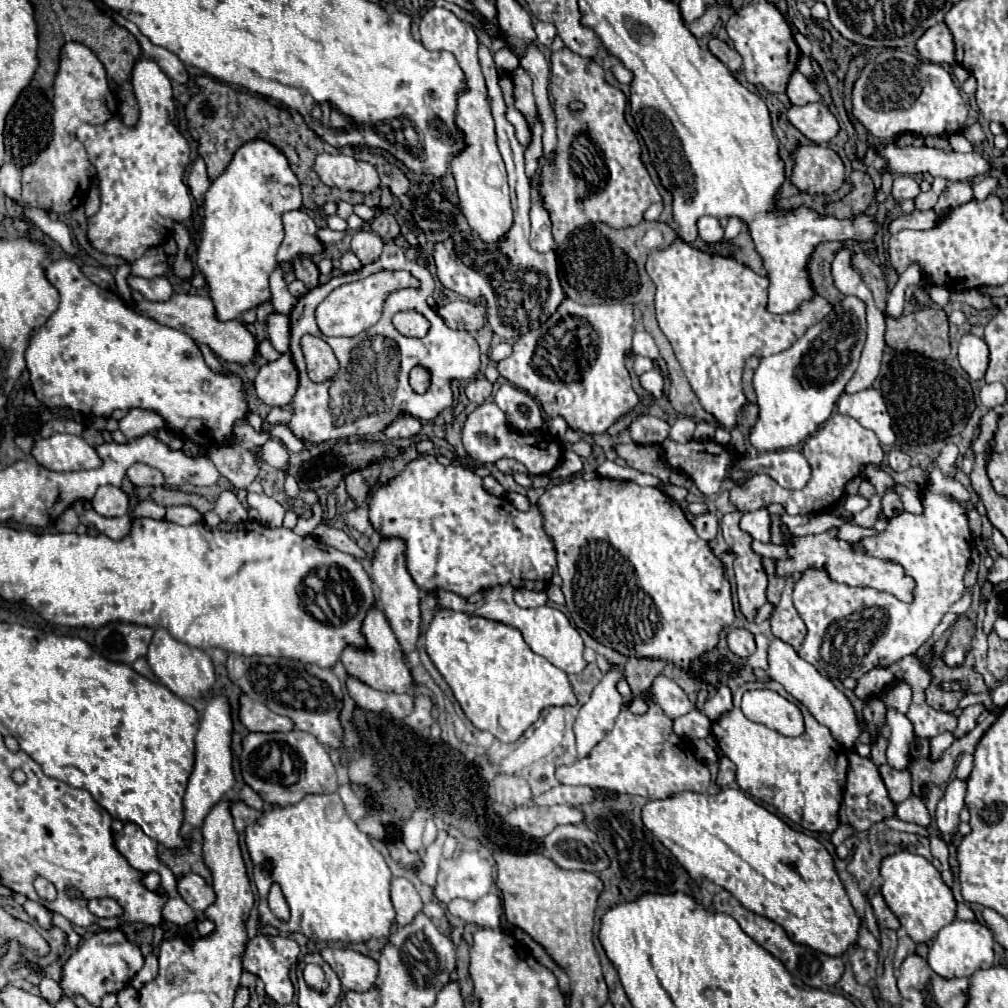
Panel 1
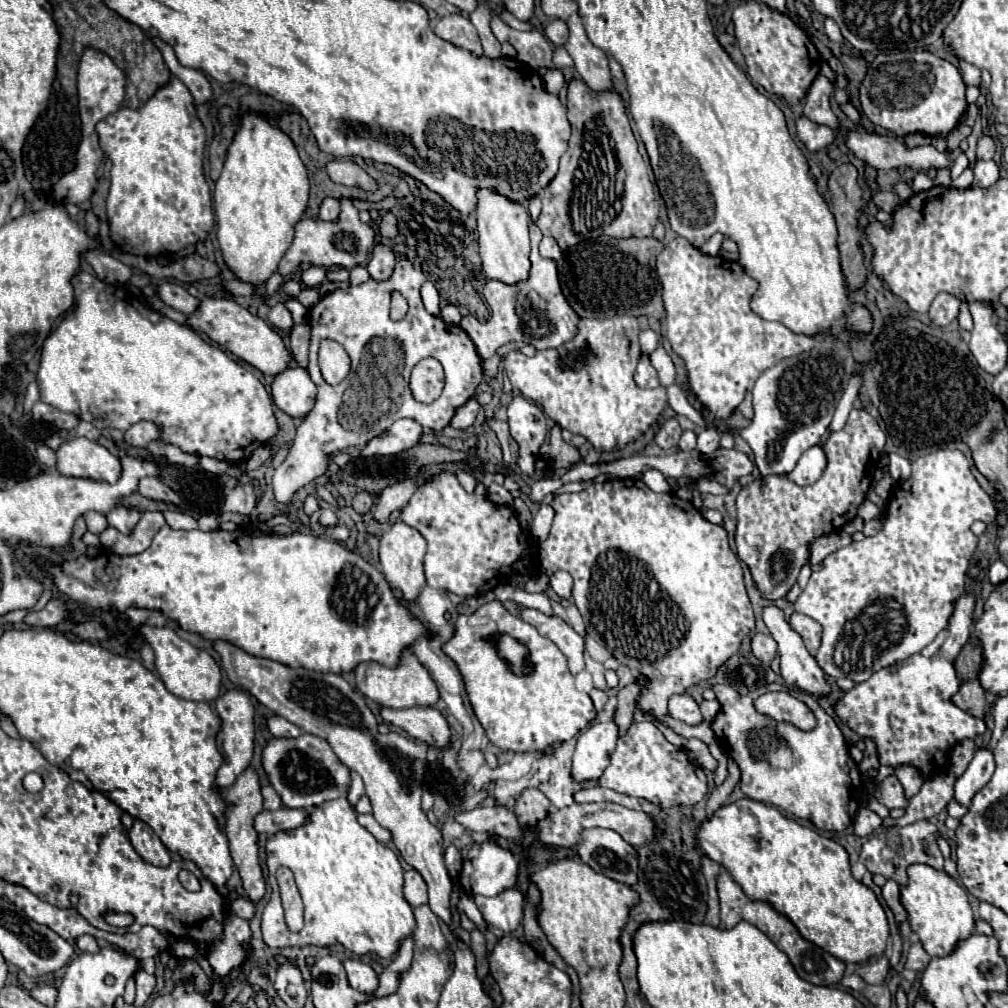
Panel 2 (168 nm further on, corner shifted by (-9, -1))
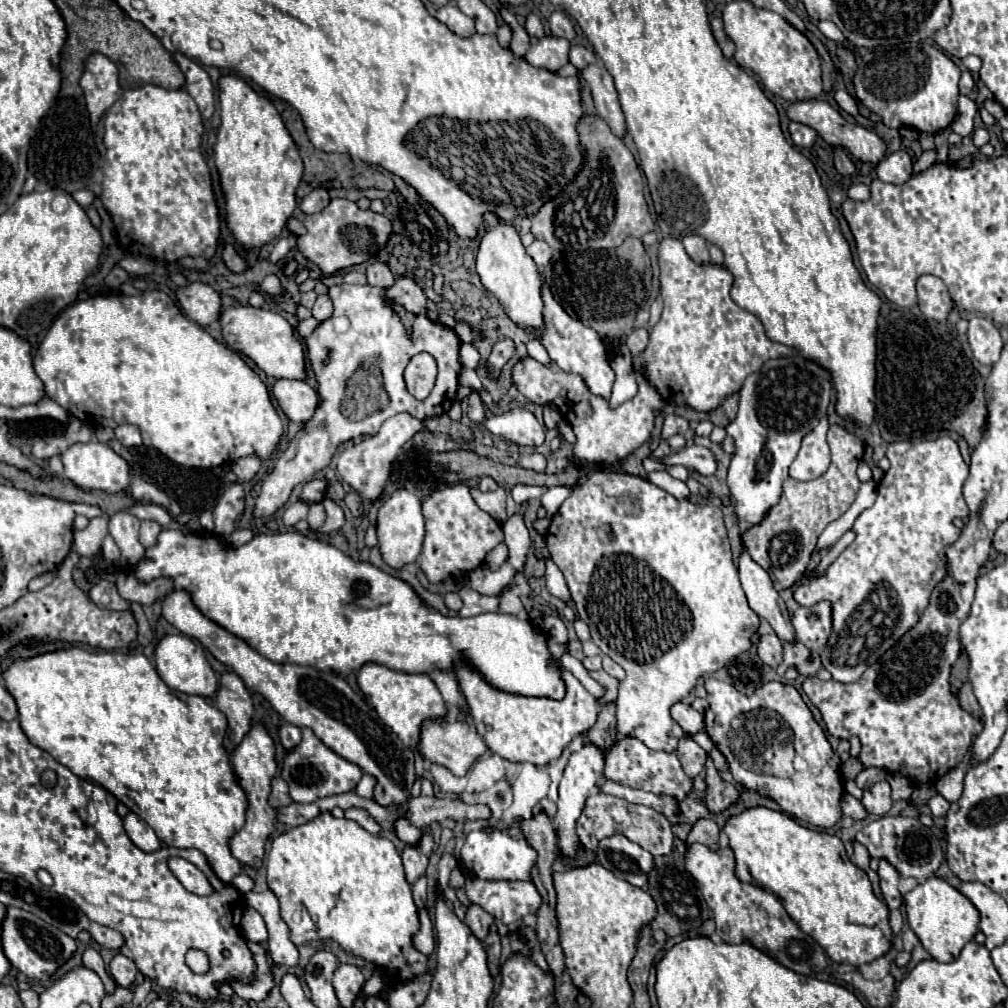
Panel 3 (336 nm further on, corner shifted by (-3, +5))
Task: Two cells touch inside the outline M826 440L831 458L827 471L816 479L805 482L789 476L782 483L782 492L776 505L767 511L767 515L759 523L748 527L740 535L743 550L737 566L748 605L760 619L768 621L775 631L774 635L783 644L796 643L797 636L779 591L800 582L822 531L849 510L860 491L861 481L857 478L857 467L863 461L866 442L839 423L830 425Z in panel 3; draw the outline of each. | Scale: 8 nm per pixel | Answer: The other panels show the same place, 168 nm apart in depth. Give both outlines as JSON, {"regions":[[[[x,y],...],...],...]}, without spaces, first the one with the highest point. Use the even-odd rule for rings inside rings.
{"regions":[[[[839,423],[830,425],[826,440],[831,458],[827,471],[816,479],[805,482],[789,476],[782,483],[782,492],[776,505],[767,511],[767,515],[759,523],[748,527],[740,535],[742,548],[755,563],[767,571],[773,581],[773,588],[778,592],[800,582],[822,531],[849,510],[860,491],[861,481],[857,478],[857,467],[863,461],[866,442]]],[[[746,550],[739,558],[738,573],[748,605],[760,619],[768,621],[774,635],[784,643],[796,643],[797,636],[785,602],[773,588],[773,581],[767,571],[753,561]]]]}

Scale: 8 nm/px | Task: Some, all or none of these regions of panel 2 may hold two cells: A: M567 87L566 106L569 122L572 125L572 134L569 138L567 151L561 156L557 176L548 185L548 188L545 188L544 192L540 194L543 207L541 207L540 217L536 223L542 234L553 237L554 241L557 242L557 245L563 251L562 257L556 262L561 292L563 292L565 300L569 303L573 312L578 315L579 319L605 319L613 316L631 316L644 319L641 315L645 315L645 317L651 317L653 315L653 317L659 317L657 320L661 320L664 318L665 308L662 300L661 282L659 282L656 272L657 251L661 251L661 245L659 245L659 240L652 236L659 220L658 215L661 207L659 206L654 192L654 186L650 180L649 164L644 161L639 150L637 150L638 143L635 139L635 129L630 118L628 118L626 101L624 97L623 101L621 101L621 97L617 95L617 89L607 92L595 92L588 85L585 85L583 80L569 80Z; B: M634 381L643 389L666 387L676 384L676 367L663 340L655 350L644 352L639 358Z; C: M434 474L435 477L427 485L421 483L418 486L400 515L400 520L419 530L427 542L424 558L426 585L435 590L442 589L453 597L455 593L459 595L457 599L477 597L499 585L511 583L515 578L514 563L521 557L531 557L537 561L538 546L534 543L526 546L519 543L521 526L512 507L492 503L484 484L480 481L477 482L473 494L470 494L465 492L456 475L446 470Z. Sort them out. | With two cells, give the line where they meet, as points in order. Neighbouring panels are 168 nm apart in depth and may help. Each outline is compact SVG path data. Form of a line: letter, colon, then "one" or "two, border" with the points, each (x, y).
A: two, border (652, 236), (630, 236), (613, 239), (601, 235), (596, 238), (580, 241), (563, 251)
B: two, border (649, 352), (648, 357), (657, 373), (660, 385)
C: one

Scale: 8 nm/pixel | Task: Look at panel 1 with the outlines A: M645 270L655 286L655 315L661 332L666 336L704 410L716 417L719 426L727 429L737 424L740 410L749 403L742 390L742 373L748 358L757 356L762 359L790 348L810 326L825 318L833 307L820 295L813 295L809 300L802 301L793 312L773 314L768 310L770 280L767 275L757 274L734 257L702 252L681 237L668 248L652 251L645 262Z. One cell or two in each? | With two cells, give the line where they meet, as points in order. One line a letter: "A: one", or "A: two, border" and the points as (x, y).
A: one

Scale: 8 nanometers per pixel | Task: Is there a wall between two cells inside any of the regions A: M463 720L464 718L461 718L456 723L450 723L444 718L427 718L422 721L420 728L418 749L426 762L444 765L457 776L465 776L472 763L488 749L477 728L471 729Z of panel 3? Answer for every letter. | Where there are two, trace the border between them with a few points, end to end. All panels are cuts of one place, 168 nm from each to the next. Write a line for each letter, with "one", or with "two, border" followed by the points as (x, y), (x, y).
A: one

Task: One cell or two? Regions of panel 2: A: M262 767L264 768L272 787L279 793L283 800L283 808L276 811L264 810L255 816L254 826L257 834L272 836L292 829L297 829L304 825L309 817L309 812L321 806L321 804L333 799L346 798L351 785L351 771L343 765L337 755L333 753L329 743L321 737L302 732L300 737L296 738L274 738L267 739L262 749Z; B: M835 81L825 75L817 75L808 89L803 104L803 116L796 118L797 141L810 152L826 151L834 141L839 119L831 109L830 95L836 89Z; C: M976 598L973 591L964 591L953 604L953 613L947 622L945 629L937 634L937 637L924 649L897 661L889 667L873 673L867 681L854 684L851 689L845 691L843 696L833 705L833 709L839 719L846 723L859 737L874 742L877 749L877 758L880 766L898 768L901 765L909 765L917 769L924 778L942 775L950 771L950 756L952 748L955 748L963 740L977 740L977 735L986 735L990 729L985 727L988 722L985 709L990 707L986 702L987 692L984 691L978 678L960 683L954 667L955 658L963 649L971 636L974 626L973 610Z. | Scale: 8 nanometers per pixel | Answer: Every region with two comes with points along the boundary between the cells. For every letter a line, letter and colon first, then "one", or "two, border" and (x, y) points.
A: two, border (283, 806), (304, 808), (308, 812)
B: two, border (803, 116), (806, 116), (816, 124), (823, 124), (834, 132)
C: two, border (960, 683), (958, 691), (951, 698), (952, 702), (967, 713), (986, 719)

